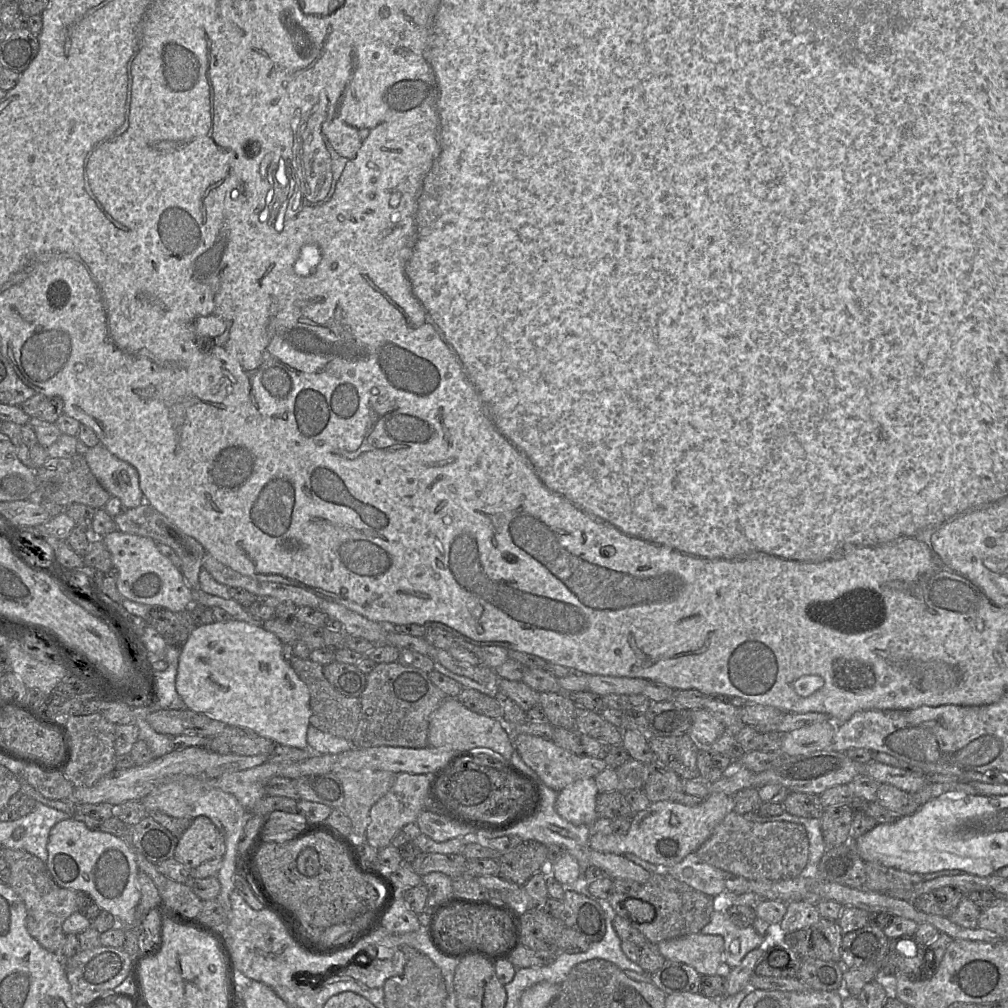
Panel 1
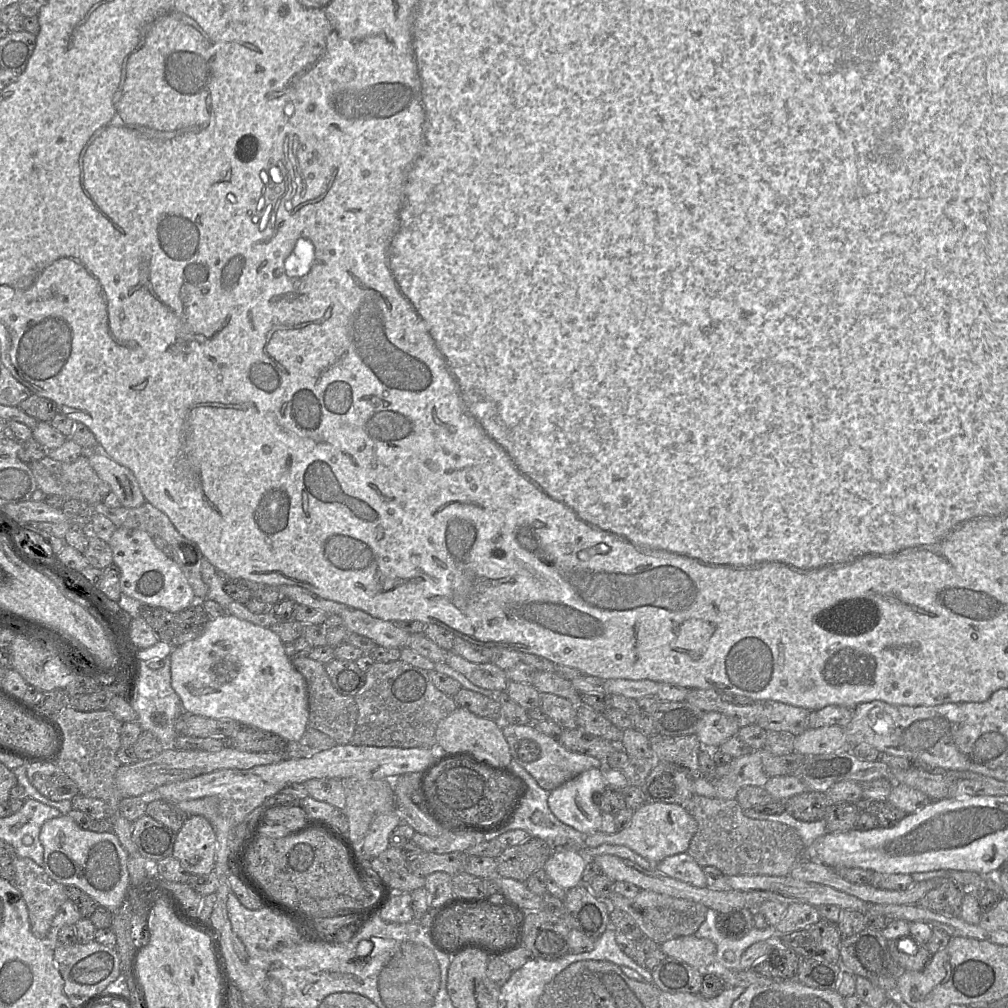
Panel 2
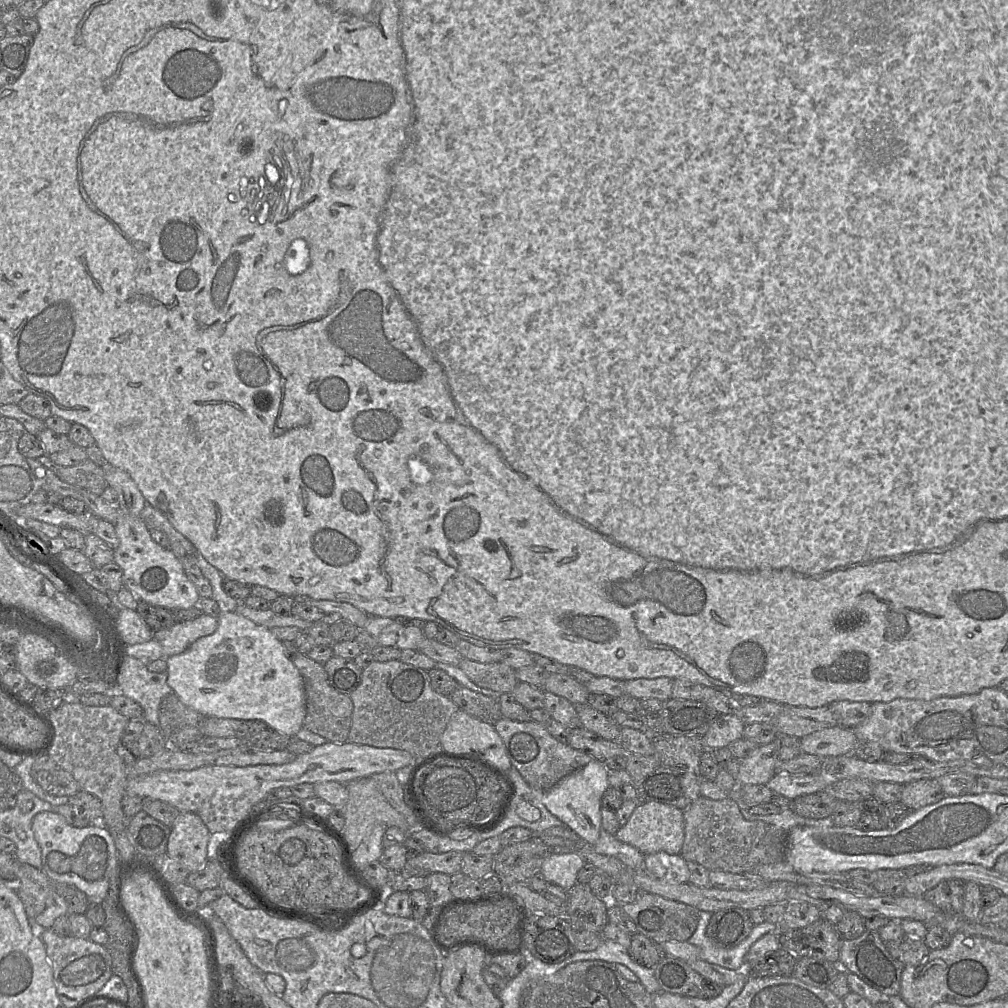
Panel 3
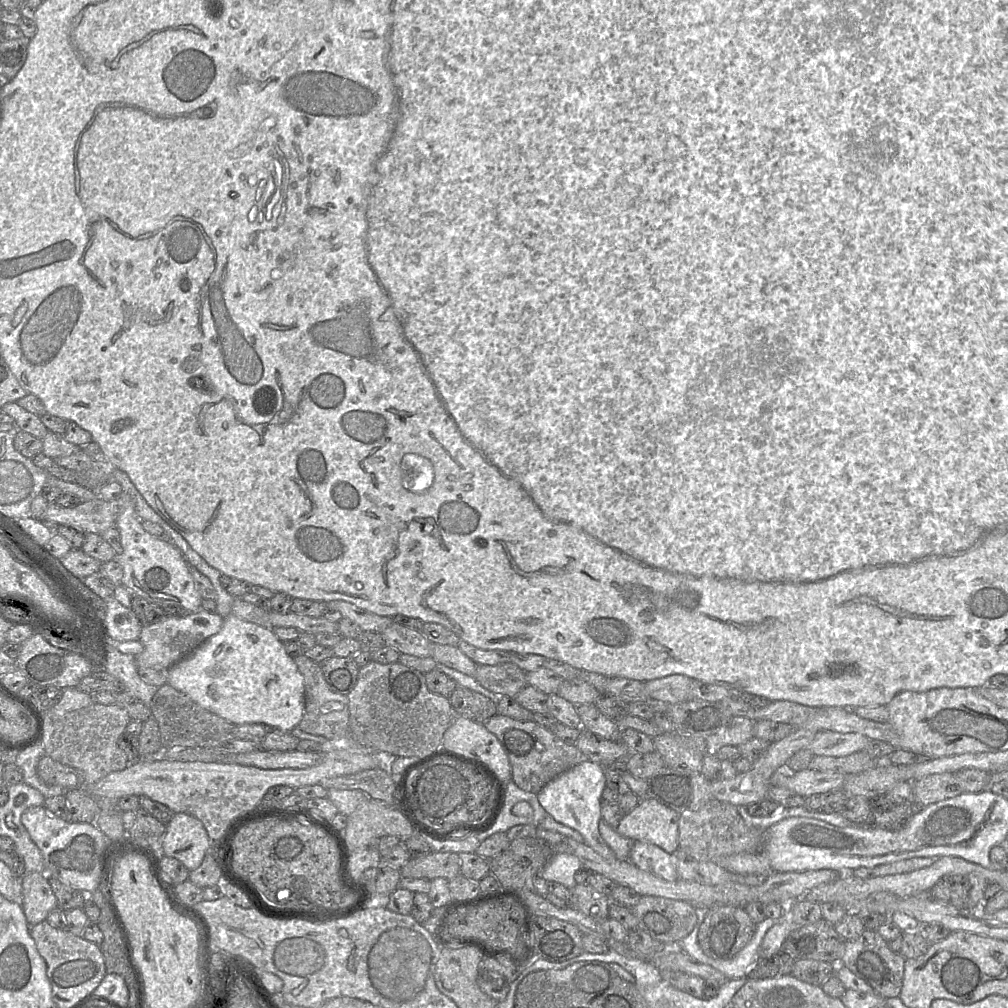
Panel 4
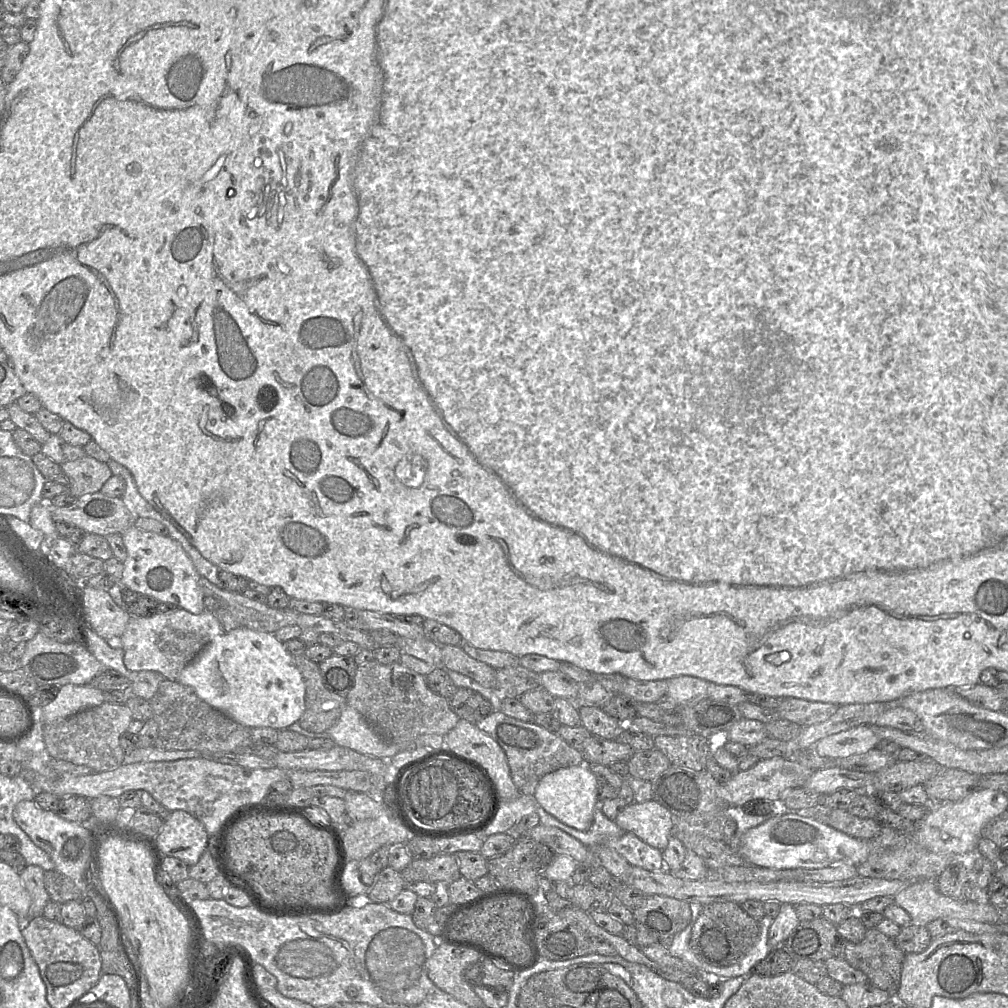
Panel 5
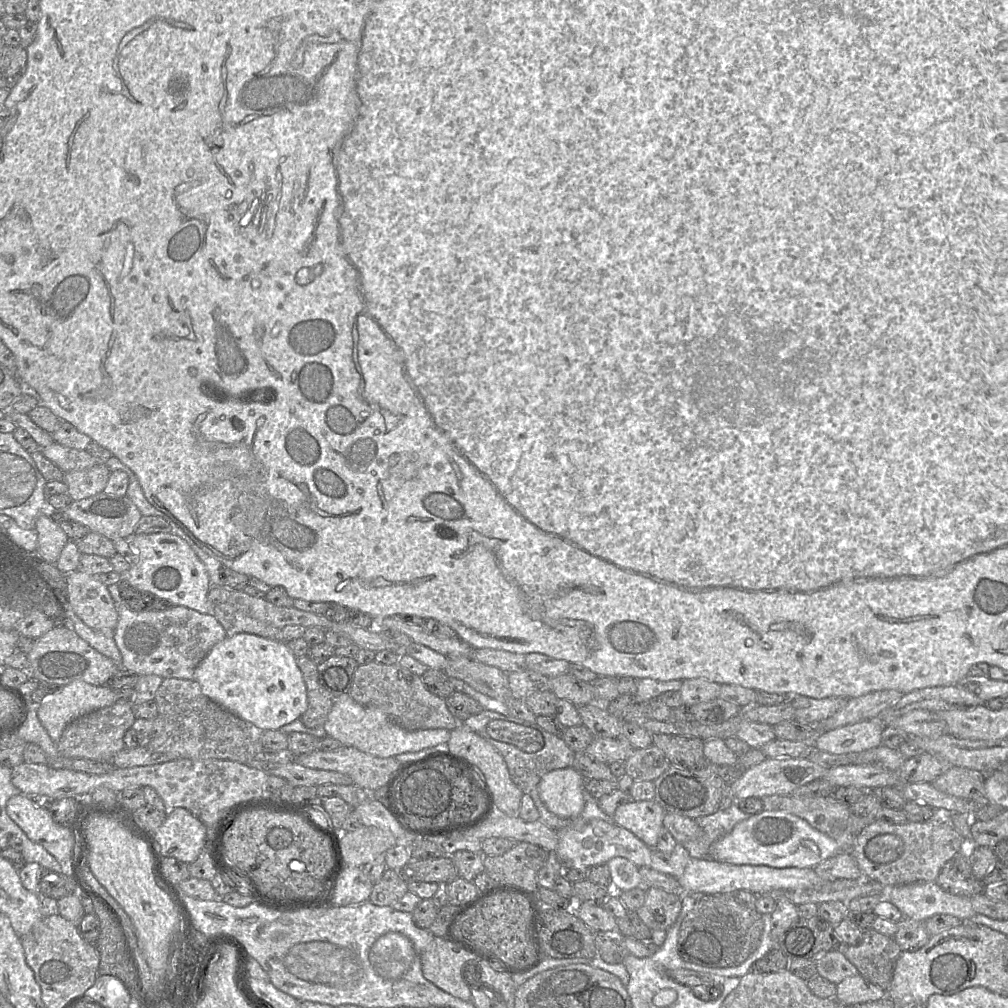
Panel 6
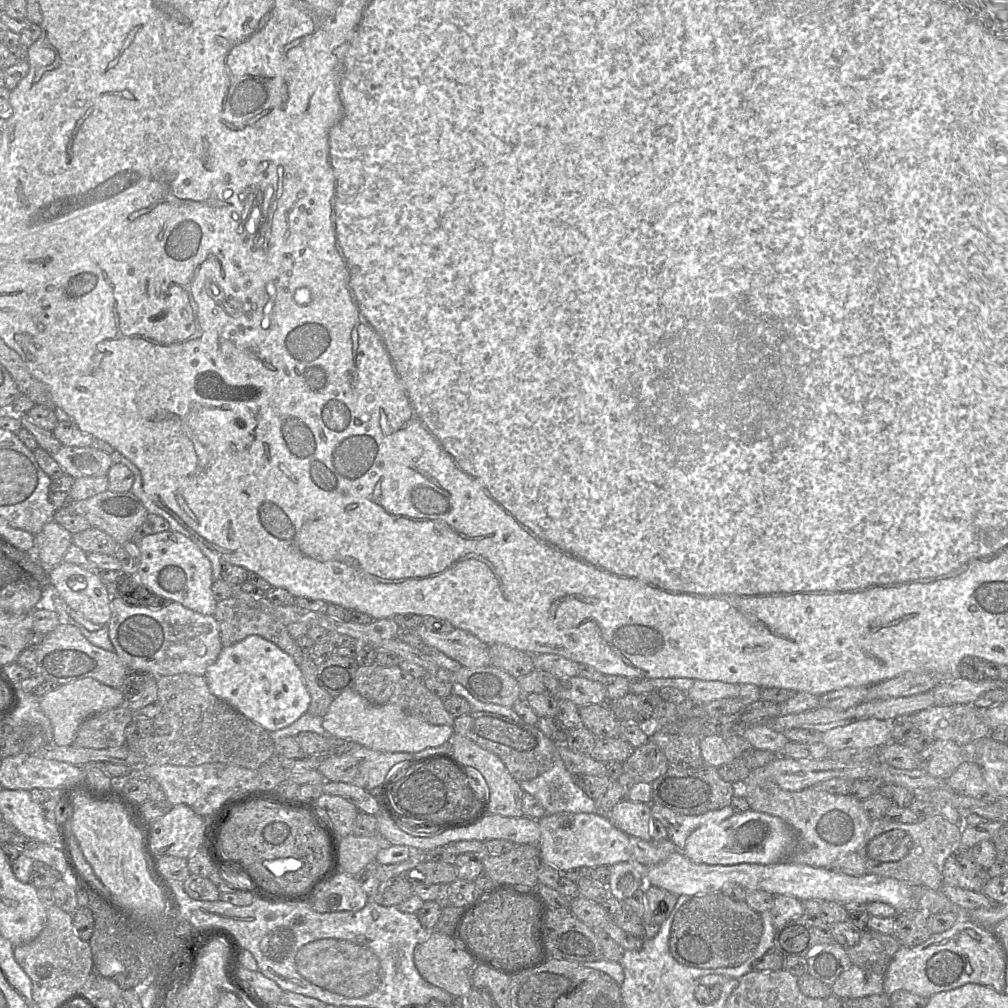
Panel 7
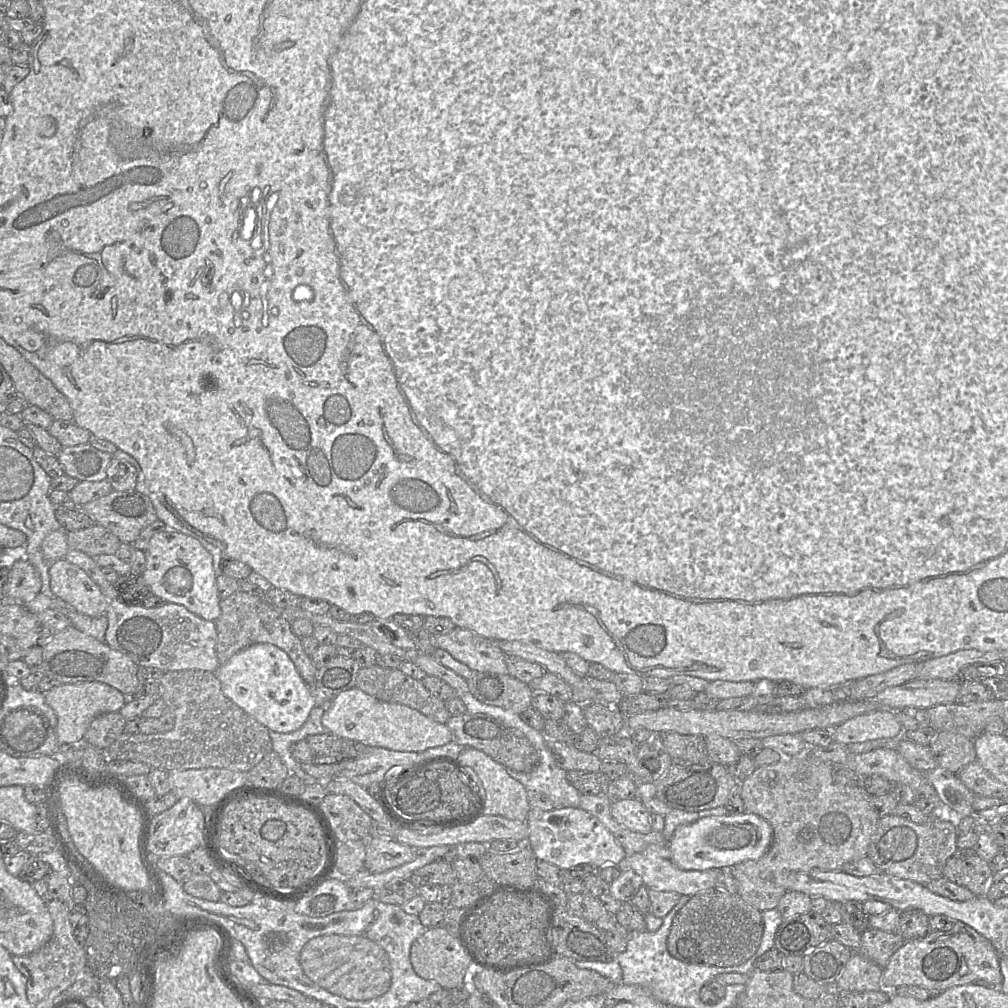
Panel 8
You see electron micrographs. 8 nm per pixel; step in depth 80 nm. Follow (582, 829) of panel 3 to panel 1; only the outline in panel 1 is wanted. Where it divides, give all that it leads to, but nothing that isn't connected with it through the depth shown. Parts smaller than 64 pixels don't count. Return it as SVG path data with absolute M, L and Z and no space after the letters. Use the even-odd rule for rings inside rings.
M594 778L578 780L558 792L556 811L574 825L590 826L598 818L597 796L598 789Z

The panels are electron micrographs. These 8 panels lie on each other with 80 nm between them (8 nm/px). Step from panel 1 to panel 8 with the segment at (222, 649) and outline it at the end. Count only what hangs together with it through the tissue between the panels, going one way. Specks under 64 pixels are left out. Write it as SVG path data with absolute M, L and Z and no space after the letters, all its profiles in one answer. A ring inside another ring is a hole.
M254 644L238 652L214 672L224 695L268 730L290 733L306 722L315 700L293 661L272 644Z

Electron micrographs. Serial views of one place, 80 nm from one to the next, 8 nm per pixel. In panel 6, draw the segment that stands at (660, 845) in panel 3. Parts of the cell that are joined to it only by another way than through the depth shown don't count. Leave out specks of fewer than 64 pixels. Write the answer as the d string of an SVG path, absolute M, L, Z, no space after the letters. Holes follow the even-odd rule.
M629 800L613 814L613 822L637 836L649 848L655 849L663 827L666 811L654 800Z

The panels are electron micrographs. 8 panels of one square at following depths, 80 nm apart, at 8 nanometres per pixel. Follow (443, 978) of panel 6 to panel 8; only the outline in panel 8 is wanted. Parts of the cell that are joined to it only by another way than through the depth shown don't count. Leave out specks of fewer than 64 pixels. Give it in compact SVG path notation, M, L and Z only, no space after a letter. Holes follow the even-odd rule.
M443 927L427 928L411 946L410 961L415 973L430 981L435 981L442 988L452 990L468 985L472 972L471 963L464 949L456 939Z

